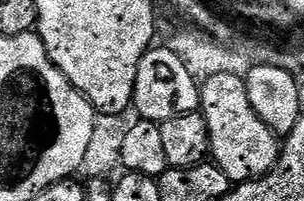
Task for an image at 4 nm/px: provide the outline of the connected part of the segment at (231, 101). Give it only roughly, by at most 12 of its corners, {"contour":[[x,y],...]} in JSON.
{"contour":[[245,78],[201,84],[210,159],[231,184],[274,170],[280,139]]}

